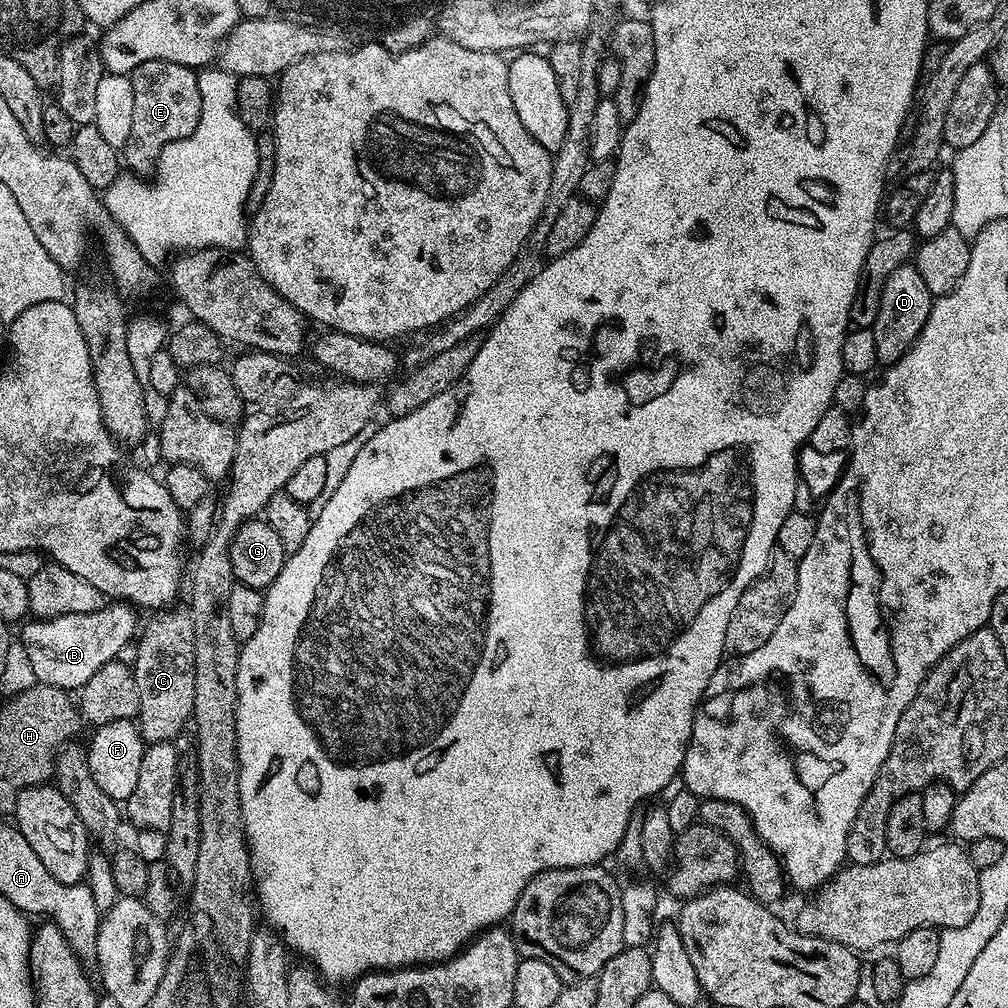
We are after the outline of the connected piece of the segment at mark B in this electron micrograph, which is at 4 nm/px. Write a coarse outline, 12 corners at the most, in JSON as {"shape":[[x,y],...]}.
{"shape":[[137,609],[32,618],[18,644],[39,683],[79,690],[138,632]]}

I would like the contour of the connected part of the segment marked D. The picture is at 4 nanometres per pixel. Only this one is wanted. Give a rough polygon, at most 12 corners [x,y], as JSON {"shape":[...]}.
{"shape":[[911,263],[882,286],[877,361],[898,362],[930,318],[933,294]]}

